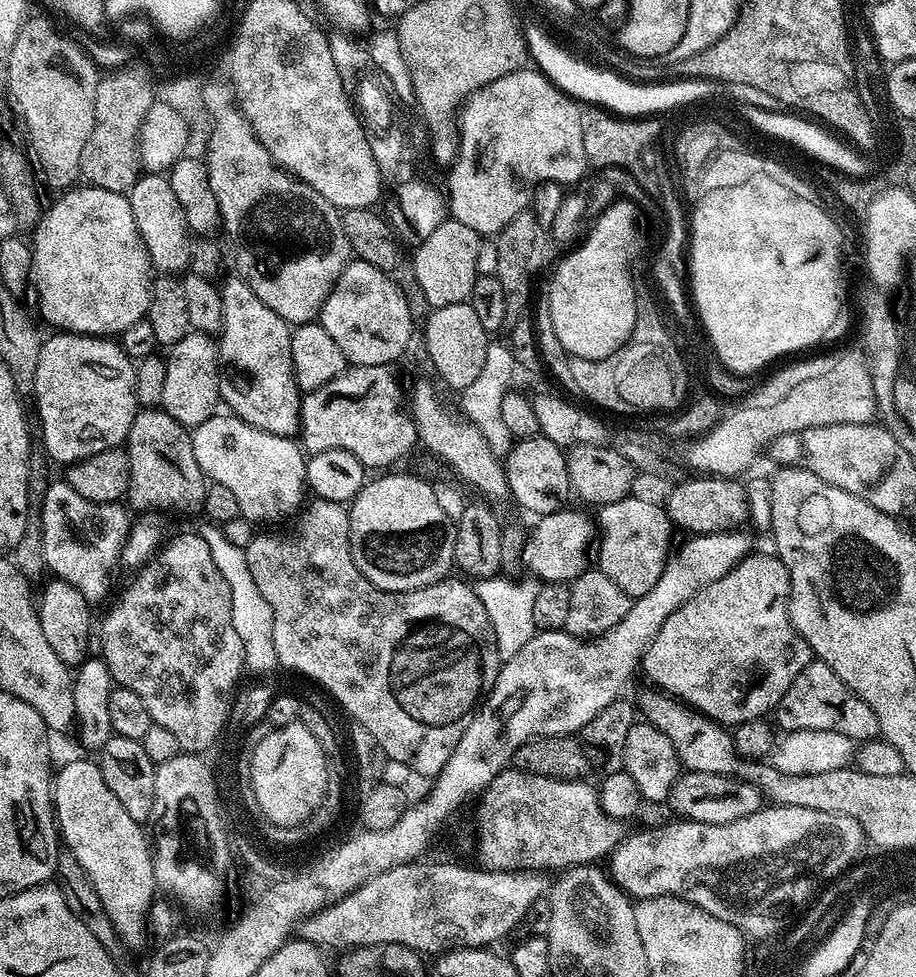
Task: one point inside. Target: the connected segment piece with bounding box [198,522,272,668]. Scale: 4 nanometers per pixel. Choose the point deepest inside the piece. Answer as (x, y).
(253, 621)

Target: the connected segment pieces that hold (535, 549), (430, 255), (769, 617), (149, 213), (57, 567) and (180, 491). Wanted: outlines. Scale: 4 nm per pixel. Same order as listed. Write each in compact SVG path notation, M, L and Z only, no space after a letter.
M561 510L546 514L535 521L525 542L523 567L533 577L550 583L567 585L577 580L582 573L589 571L588 547L594 544L594 520L580 512Z
M451 218L444 220L438 230L432 231L417 243L420 245L412 256L410 276L422 288L431 309L471 301L478 275L478 250L481 243L479 232Z
M760 552L739 560L718 582L710 582L706 590L698 590L690 602L678 606L662 630L644 651L642 672L653 680L655 687L683 700L721 726L735 726L747 720L767 717L782 702L782 694L790 690L790 682L806 670L814 657L812 647L796 632L788 617L790 578L788 567L775 554Z
M144 174L135 186L126 193L130 210L134 210L134 222L138 222L138 234L148 247L148 259L160 274L183 273L190 262L193 237L190 235L182 203L171 189L169 177L164 174Z
M53 479L48 489L42 493L40 513L38 519L42 526L42 550L44 551L44 567L55 579L62 582L70 582L82 598L86 598L89 604L99 605L99 600L108 596L112 588L112 575L116 567L121 567L124 554L124 544L128 541L130 531L130 519L128 520L129 509L123 503L99 504L82 498L82 494L70 490L70 486L63 479Z
M157 406L137 411L134 422L130 426L130 434L126 441L128 453L128 491L126 500L133 509L140 512L197 512L204 507L204 495L208 489L205 474L194 458L194 448L189 429L181 426L164 409Z

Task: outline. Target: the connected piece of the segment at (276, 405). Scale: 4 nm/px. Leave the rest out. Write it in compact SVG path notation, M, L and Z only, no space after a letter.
M232 274L225 284L219 285L222 298L222 326L218 333L218 367L220 369L220 398L227 411L245 420L251 427L283 437L295 437L300 431L300 402L302 390L296 385L292 369L290 338L292 328L239 275Z

